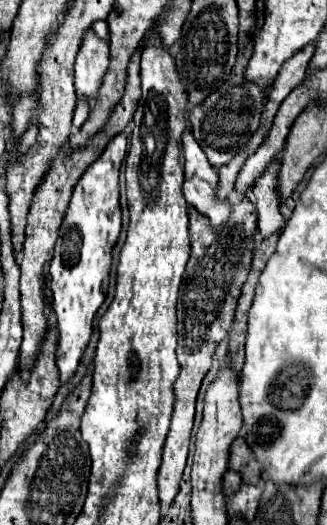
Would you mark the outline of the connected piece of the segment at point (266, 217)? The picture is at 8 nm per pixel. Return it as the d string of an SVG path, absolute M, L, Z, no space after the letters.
M276 159L272 167L256 179L256 187L252 187L256 197L256 211L258 211L258 229L260 235L266 239L268 235L278 233L284 227L284 217L280 213L280 199L276 199Z

